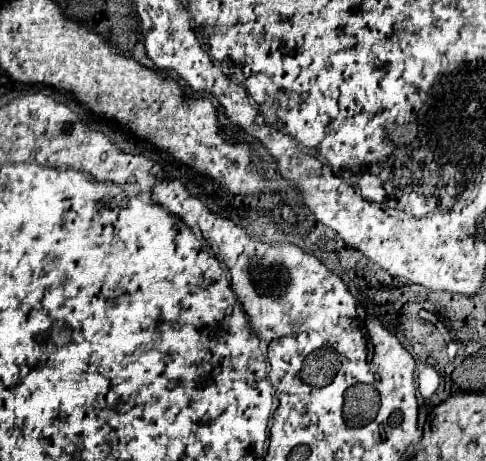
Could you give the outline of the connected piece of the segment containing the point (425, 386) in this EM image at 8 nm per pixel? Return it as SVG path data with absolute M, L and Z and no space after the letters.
M426 366L418 372L418 390L422 394L422 398L430 398L440 384L440 376L432 366Z

